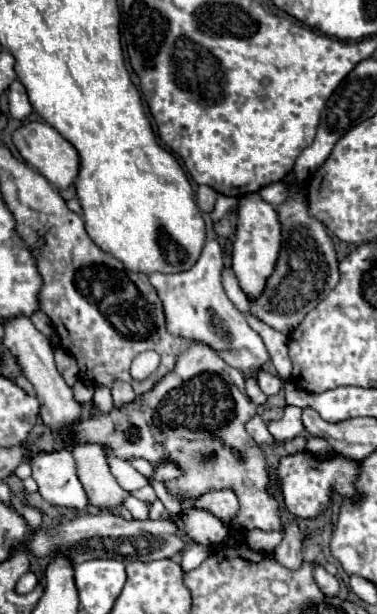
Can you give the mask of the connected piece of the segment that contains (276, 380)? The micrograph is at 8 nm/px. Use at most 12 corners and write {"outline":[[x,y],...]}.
{"outline":[[258,371],[256,379],[264,395],[274,395],[288,381],[280,375]]}

